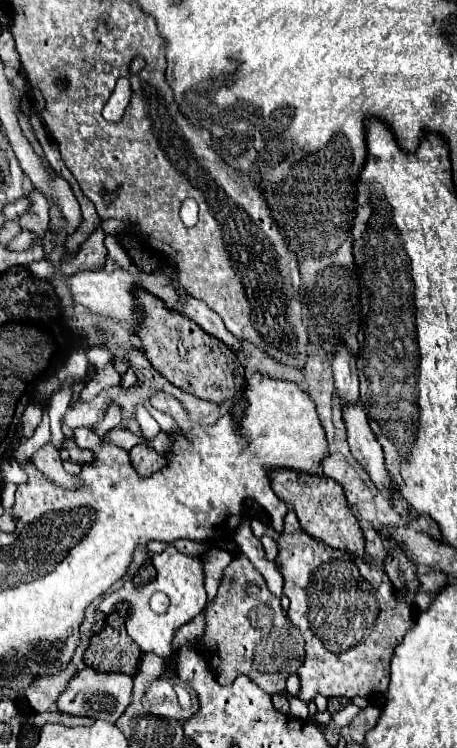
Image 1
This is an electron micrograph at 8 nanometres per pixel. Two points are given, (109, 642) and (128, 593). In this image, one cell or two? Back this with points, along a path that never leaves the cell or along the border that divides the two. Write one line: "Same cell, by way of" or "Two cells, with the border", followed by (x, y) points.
Two cells, with the border (107, 616), (115, 612), (118, 603), (127, 603), (130, 610), (125, 622), (126, 631), (143, 652)

